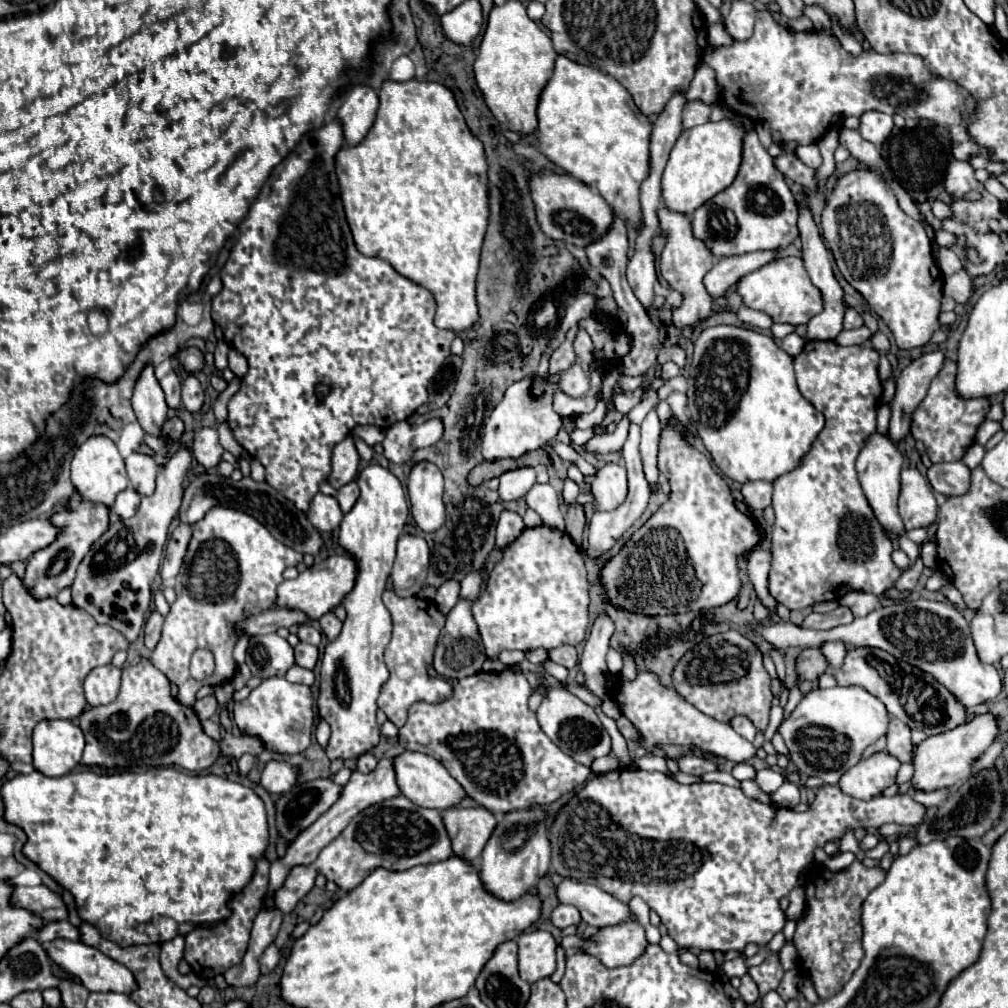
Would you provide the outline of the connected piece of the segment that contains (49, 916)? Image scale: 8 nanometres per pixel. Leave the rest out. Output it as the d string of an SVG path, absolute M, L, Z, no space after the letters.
M17 885L17 887L13 887L11 905L31 911L37 917L41 917L43 921L67 919L65 903L61 901L59 895L49 891L45 885L37 885L37 887L21 887L21 885Z

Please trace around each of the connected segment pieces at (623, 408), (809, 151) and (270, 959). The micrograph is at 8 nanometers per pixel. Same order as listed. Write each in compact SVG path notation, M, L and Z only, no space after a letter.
M645 381L641 387L637 387L637 389L635 389L635 393L633 393L631 397L619 395L619 397L617 397L617 401L615 401L615 407L617 407L621 413L627 413L627 409L631 409L633 405L637 405L637 399L641 397L641 391L643 391L643 387L645 387L647 383L649 383L649 381Z
M813 143L813 145L799 145L795 149L795 155L807 165L807 167L813 167L817 169L821 165L821 153L819 153L819 147Z
M271 943L271 947L267 947L267 951L263 951L263 955L259 957L261 975L267 975L267 973L271 973L271 971L277 967L279 959L281 959L281 953L279 953L279 949L275 947L275 943Z

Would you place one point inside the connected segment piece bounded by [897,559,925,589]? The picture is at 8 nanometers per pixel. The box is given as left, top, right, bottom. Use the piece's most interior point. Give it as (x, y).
(908, 580)

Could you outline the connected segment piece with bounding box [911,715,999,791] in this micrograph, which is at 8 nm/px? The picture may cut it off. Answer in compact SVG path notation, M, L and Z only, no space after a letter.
M977 715L975 719L955 727L953 731L939 733L933 737L927 737L921 745L917 745L913 753L913 789L921 791L937 791L945 787L953 787L961 781L965 781L971 773L971 763L977 759L997 737L997 717L995 715Z

